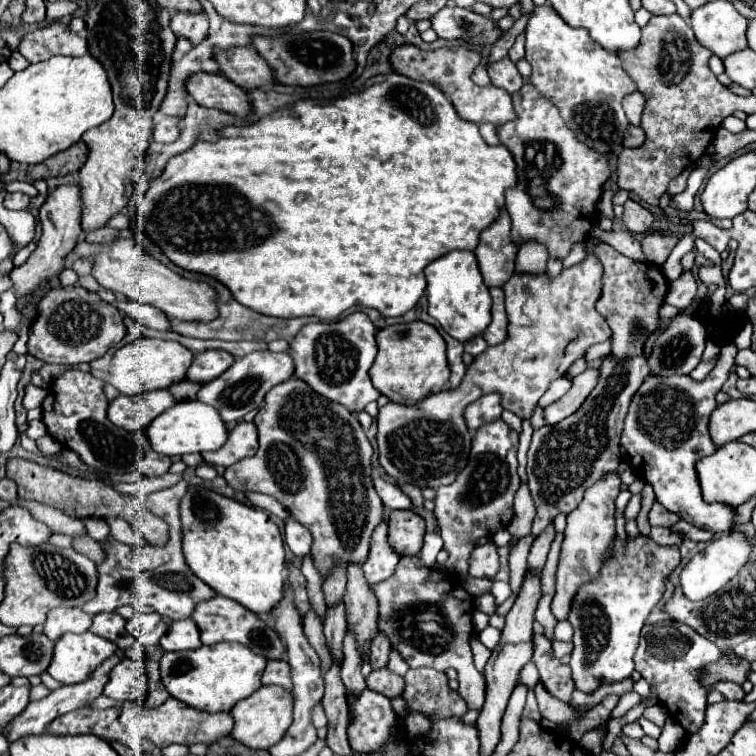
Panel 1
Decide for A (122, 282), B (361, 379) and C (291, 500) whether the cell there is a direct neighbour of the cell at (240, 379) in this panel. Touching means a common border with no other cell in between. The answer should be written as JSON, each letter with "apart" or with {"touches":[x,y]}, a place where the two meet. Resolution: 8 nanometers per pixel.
{"A":"apart","B":{"touches":[292,362]},"C":{"touches":[271,388]}}

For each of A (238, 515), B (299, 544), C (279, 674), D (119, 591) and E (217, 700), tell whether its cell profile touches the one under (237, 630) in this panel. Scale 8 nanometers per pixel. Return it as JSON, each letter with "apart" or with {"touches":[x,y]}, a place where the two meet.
{"A":{"touches":[238,603]},"B":"apart","C":{"touches":[275,659]},"D":{"touches":[201,601]},"E":{"touches":[241,645]}}

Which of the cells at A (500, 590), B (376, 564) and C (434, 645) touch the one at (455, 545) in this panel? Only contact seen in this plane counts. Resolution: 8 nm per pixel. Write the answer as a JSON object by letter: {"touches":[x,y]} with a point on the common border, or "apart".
{"A":"apart","B":"apart","C":{"touches":[454,574]}}

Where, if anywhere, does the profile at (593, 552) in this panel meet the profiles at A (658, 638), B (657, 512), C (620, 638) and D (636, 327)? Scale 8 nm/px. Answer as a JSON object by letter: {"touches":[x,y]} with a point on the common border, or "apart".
{"A":"apart","B":"apart","C":{"touches":[591,579]},"D":{"touches":[589,488]}}

